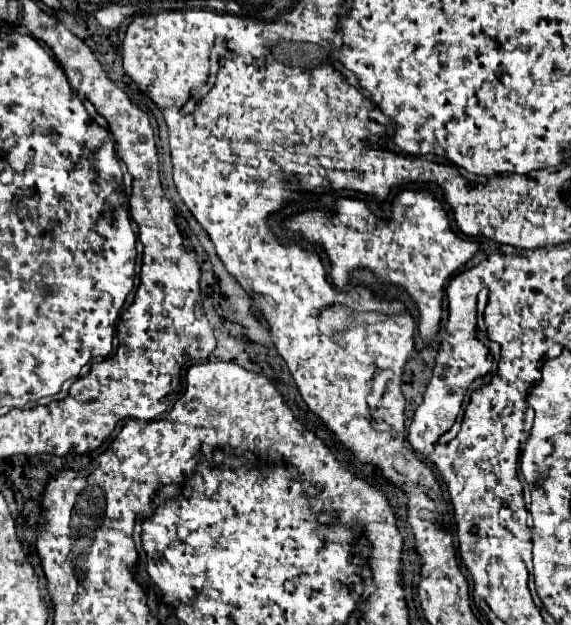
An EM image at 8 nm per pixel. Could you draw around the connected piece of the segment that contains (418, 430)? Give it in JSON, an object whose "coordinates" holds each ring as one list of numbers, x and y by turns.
{"coordinates":[[454,395,444,399,424,399,416,409,408,427,408,441,416,453,422,455,430,443,436,443,456,421,466,395]]}

